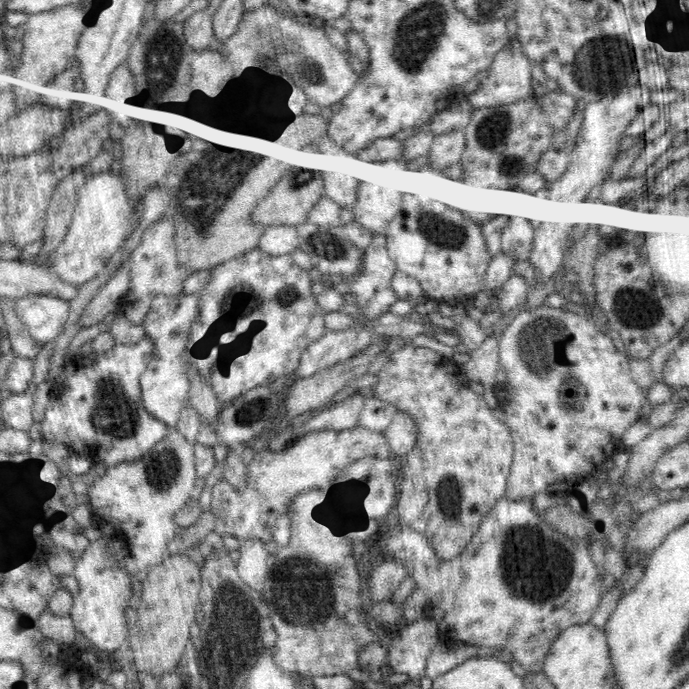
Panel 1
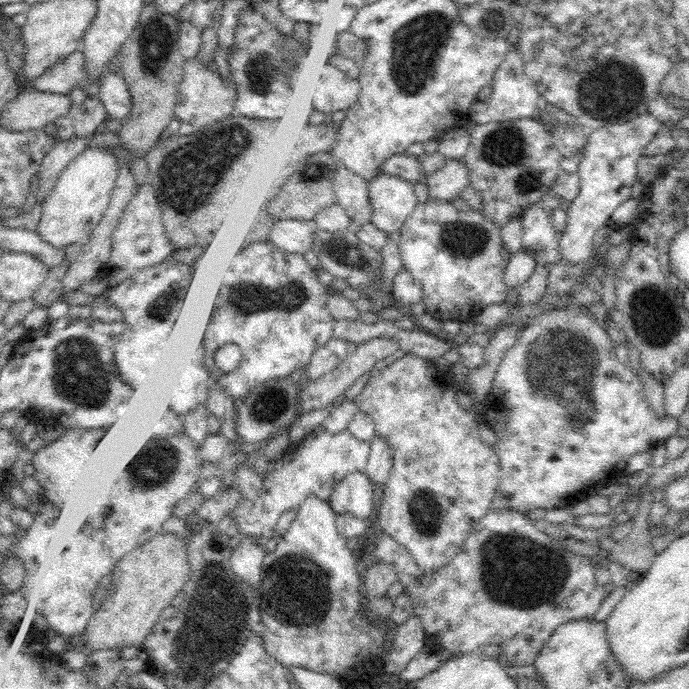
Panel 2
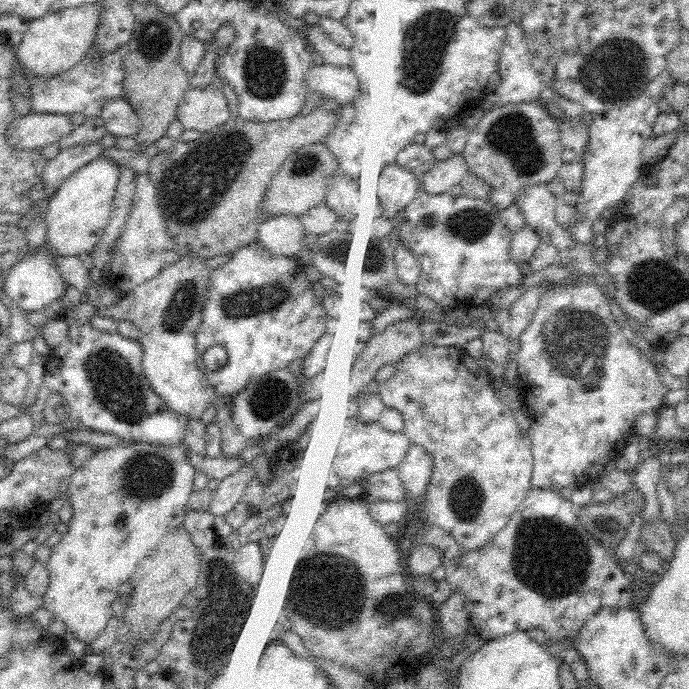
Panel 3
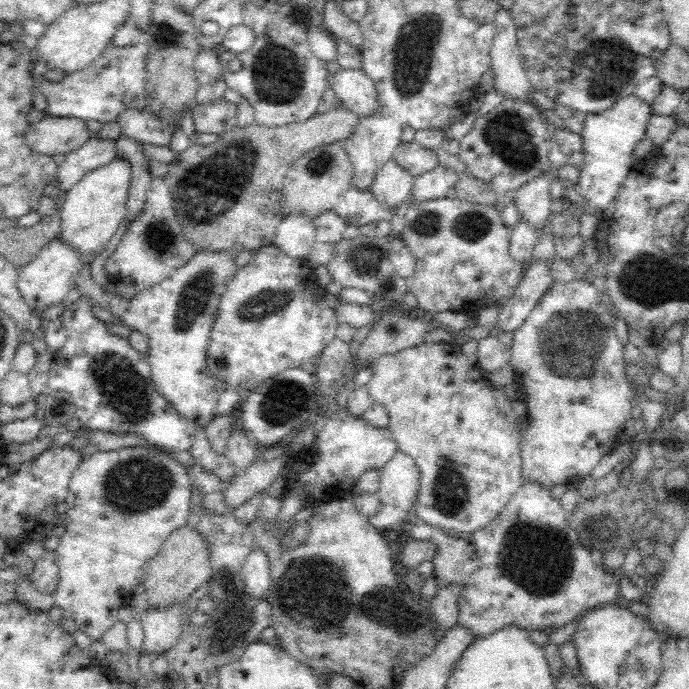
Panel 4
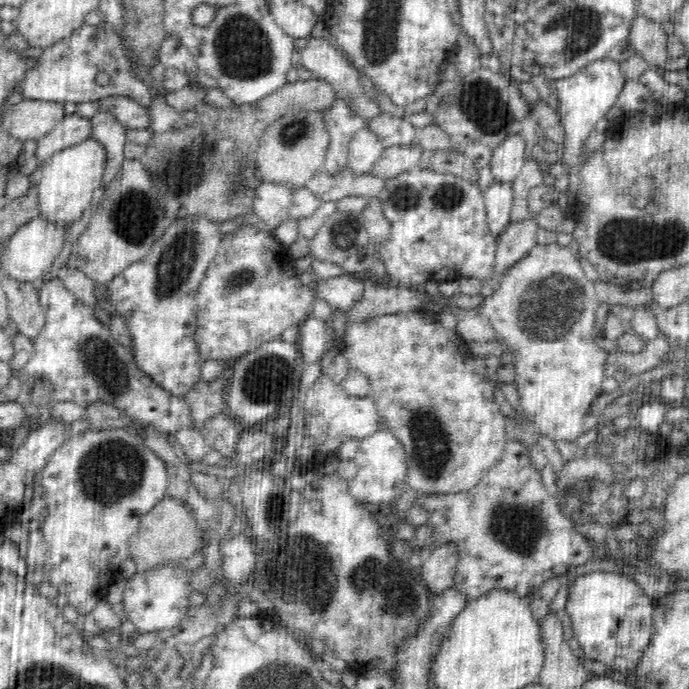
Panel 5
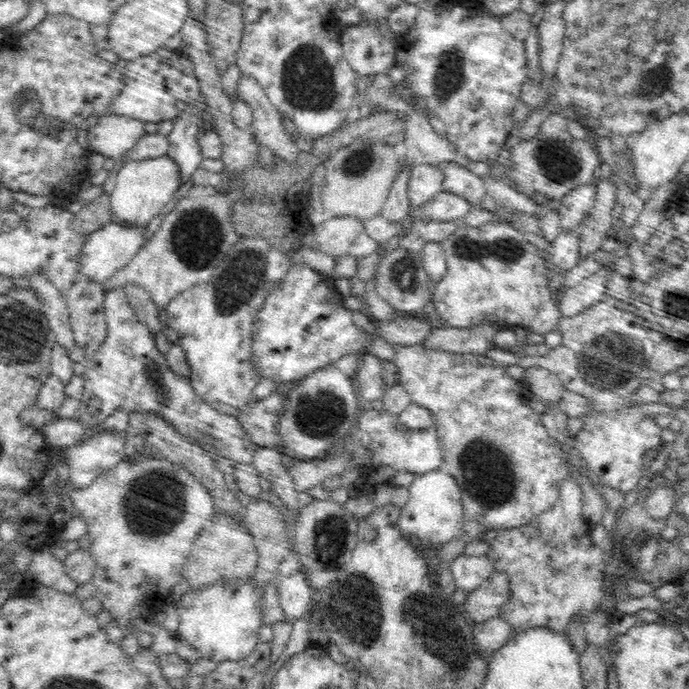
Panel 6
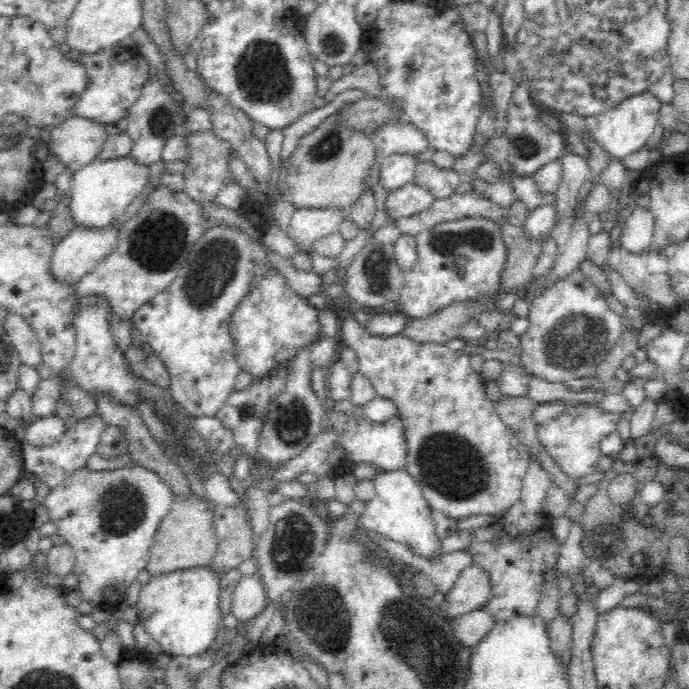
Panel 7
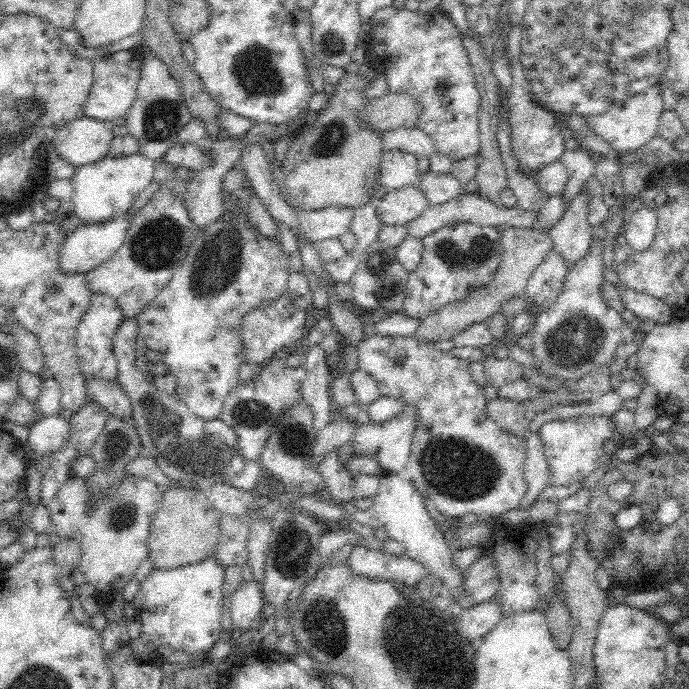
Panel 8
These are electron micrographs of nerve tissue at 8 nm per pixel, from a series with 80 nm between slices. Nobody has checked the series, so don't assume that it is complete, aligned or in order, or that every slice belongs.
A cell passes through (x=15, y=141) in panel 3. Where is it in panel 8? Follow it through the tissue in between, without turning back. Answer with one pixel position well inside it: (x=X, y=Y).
(x=84, y=140)

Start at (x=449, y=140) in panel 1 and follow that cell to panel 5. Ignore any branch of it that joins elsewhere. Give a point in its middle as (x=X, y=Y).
(x=401, y=158)

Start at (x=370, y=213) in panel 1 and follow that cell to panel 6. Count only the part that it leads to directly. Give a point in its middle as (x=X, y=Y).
(x=426, y=183)

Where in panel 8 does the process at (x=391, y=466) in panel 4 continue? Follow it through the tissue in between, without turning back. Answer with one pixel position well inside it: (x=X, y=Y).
(x=398, y=508)

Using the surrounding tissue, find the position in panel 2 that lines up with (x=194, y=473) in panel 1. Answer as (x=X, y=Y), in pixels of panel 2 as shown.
(x=197, y=463)

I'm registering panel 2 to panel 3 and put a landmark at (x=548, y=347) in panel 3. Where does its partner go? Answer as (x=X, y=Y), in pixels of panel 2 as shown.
(x=534, y=371)

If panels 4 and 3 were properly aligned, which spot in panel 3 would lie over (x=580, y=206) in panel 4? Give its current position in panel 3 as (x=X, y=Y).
(x=588, y=208)

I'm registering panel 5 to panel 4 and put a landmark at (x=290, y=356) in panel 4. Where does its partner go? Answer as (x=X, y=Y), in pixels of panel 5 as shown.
(x=267, y=329)

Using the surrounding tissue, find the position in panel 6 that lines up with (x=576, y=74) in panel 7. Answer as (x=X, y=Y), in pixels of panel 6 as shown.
(x=620, y=88)

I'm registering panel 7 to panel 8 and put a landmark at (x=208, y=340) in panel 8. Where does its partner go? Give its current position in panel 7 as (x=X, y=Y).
(x=208, y=340)

